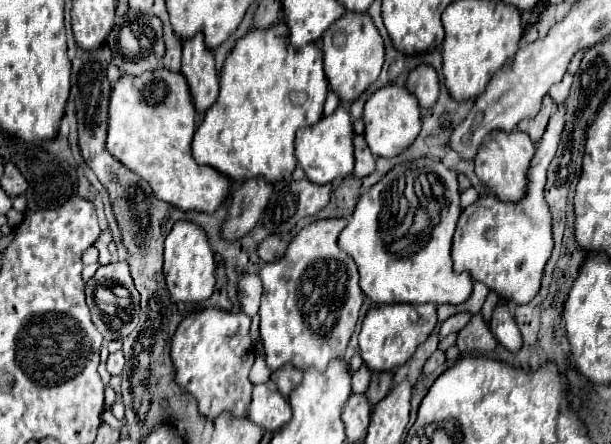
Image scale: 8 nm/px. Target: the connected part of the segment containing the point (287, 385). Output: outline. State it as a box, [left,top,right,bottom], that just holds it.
[270,365,302,399]

